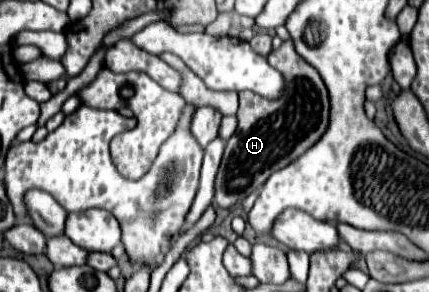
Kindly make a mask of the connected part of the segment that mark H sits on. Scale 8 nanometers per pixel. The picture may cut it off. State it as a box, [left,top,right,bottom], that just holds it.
[215,41,329,207]

